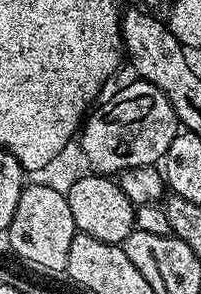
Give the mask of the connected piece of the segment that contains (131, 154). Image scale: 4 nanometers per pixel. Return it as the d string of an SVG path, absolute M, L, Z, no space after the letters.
M133 79L96 109L97 106L84 118L79 141L81 137L81 153L97 175L119 175L125 169L157 165L179 131L179 122L171 103L167 103L167 95L149 81Z

